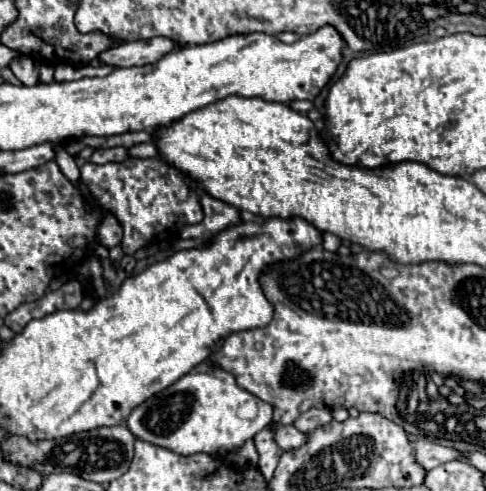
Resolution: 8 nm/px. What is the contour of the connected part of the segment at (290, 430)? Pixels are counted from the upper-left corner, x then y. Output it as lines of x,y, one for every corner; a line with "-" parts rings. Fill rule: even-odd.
293,425
287,427
275,427
275,441
283,451
291,451
291,449
299,449
307,443
307,435
297,431

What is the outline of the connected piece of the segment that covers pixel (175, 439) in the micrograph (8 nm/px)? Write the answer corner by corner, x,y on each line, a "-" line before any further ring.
213,369
207,373
189,371
173,385
135,407
125,425
135,437
179,455
207,453
211,457
221,457
253,439
255,433
271,423
271,415
271,405
241,389
231,373

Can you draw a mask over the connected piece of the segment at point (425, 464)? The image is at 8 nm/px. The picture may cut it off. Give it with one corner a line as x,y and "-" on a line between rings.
419,439
419,441
413,443
413,451
415,451
415,461
423,469
427,469
427,471
431,471
431,469
435,469
441,463
447,463
451,459
461,459
459,451
443,447
443,445
435,445
435,443
423,441
423,439

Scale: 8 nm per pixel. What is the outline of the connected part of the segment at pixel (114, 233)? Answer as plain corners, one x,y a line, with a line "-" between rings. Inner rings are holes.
103,213
103,219
99,223
97,233
99,233
101,245
105,245
107,249
119,245
121,243
121,237
123,237
123,229
121,229
119,221
111,213

